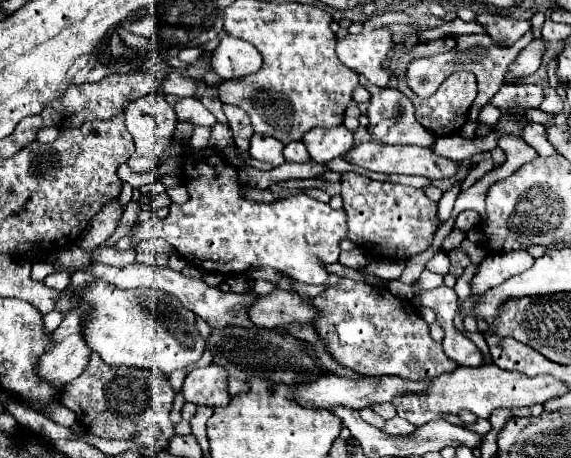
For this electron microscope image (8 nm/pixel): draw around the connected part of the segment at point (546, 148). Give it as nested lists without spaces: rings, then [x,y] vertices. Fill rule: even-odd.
[[[527,124],[521,132],[521,138],[527,142],[527,146],[531,146],[539,156],[553,156],[555,148],[549,146],[547,138],[545,138],[545,126],[543,124]]]

